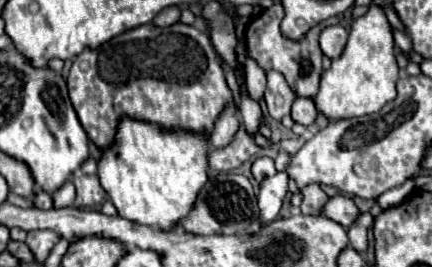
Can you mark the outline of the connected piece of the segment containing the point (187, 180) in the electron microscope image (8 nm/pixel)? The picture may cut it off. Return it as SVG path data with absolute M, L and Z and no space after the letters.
M121 118L113 146L103 150L97 176L121 218L135 224L155 226L165 232L175 232L179 230L179 220L195 208L197 194L207 182L207 138L183 130L163 130L155 124Z

